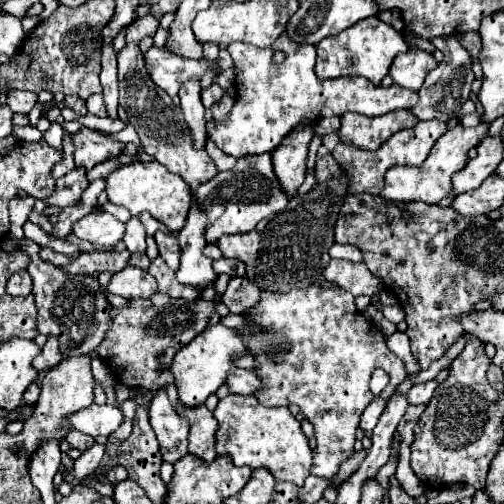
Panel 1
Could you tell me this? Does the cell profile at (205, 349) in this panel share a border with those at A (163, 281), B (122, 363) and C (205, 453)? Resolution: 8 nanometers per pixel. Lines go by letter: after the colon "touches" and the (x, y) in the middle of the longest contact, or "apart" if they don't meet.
A: apart
B: touches (179, 349)
C: touches (190, 406)

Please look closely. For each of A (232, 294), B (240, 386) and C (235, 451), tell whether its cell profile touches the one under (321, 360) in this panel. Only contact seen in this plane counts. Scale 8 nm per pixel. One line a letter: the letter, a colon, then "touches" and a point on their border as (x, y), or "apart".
A: touches (255, 305)
B: touches (258, 379)
C: touches (267, 406)

